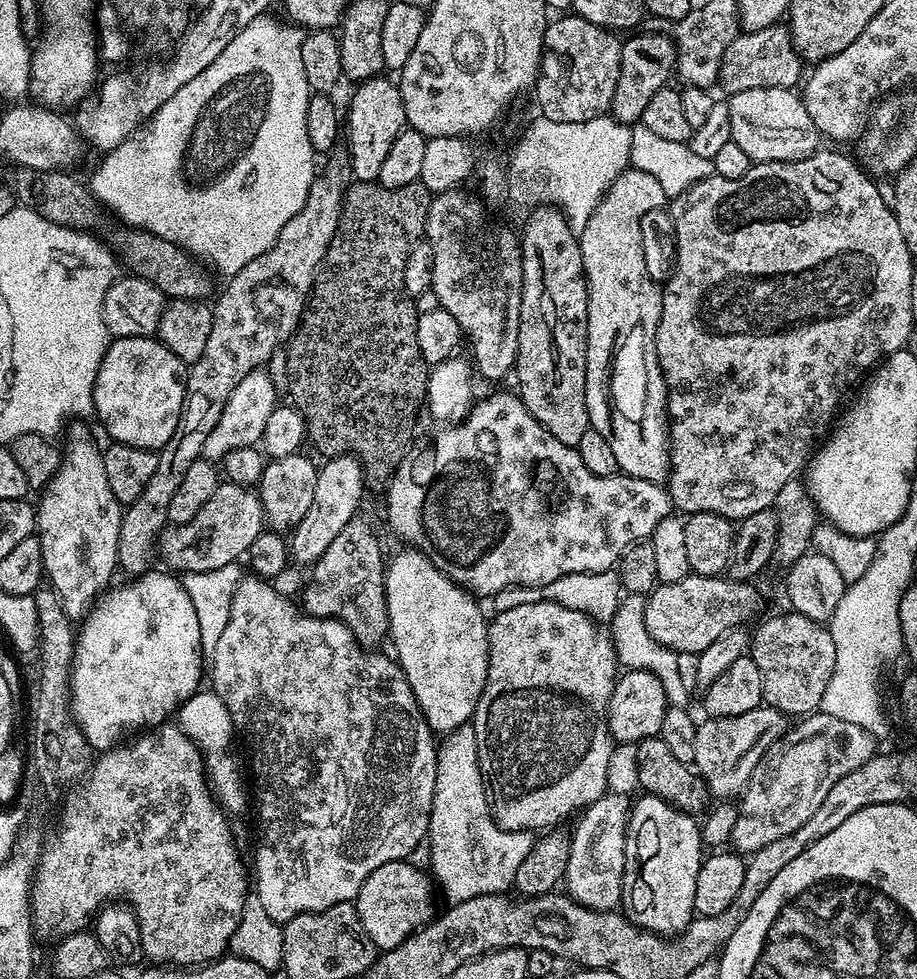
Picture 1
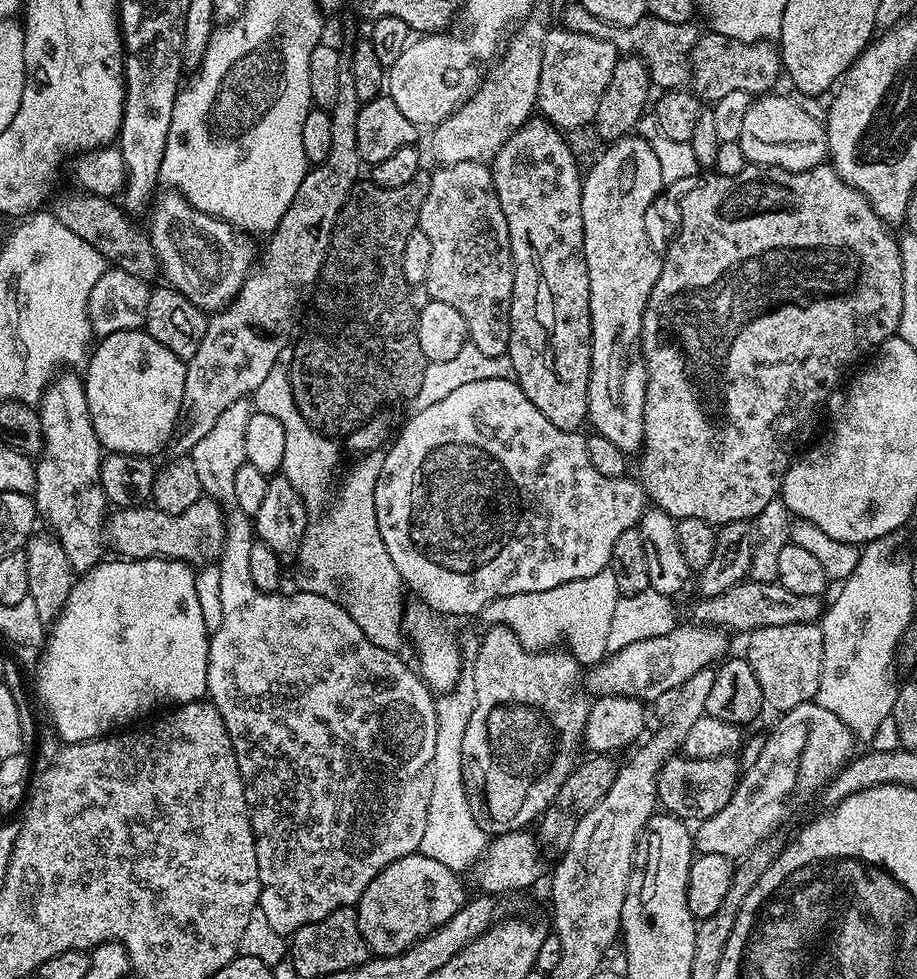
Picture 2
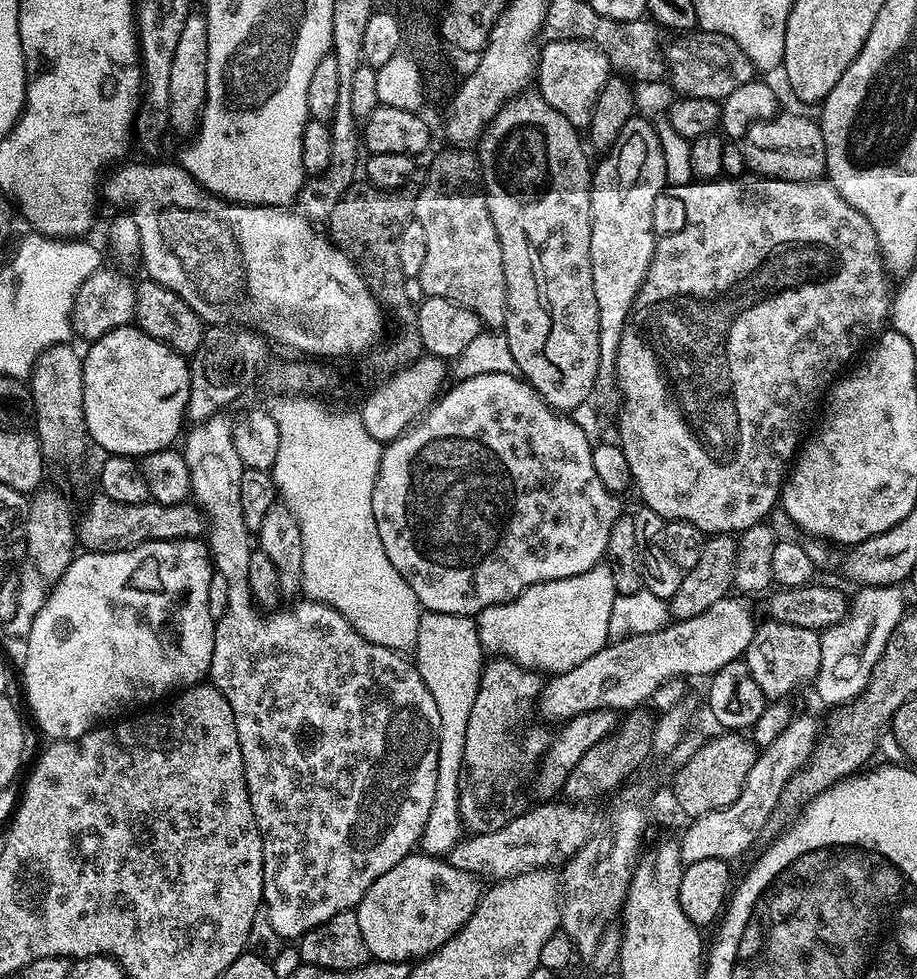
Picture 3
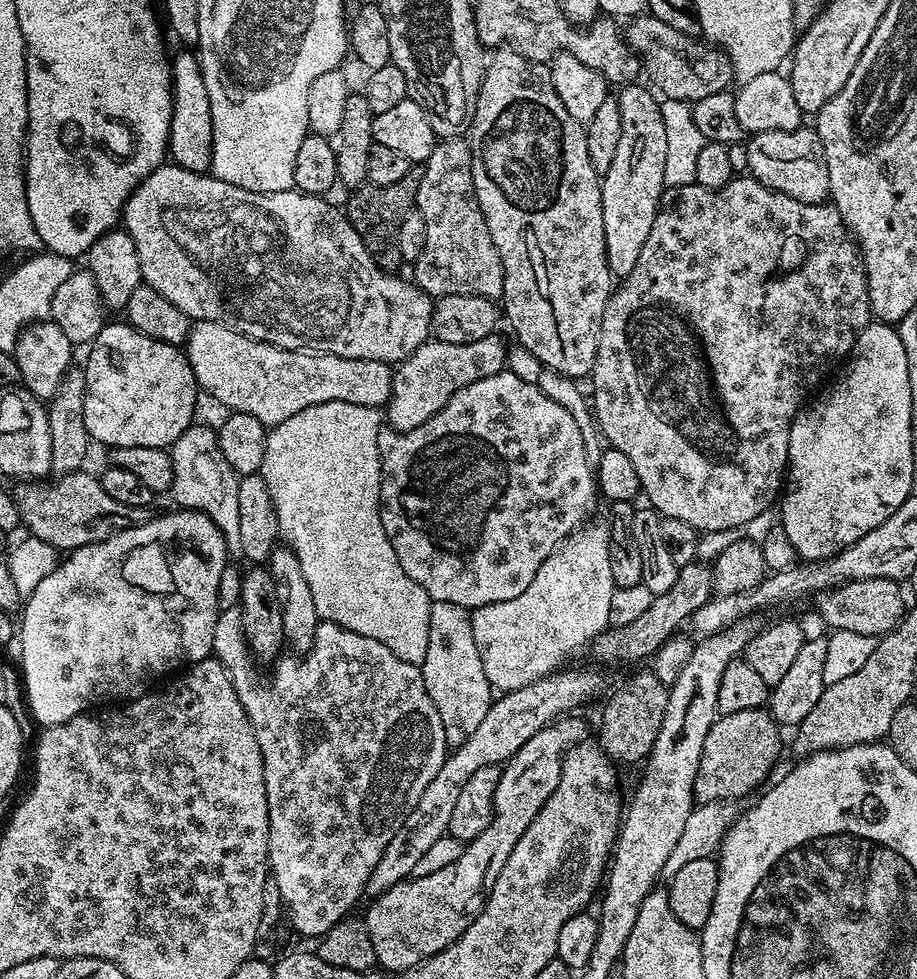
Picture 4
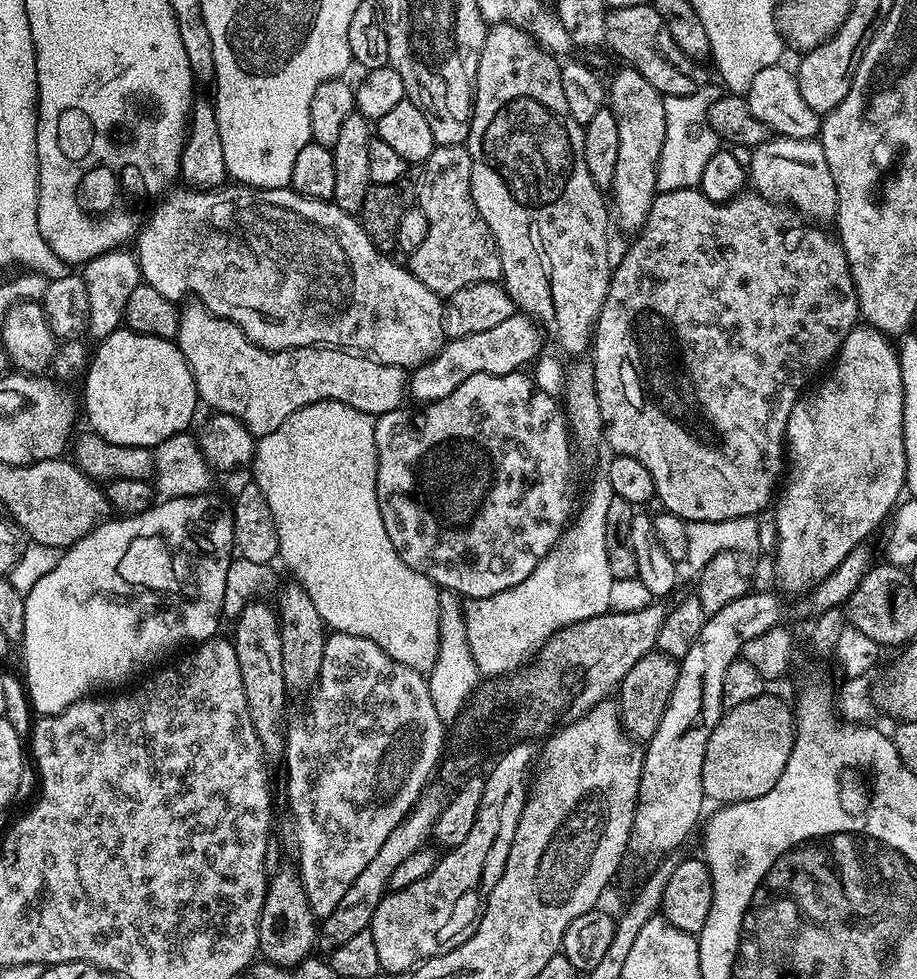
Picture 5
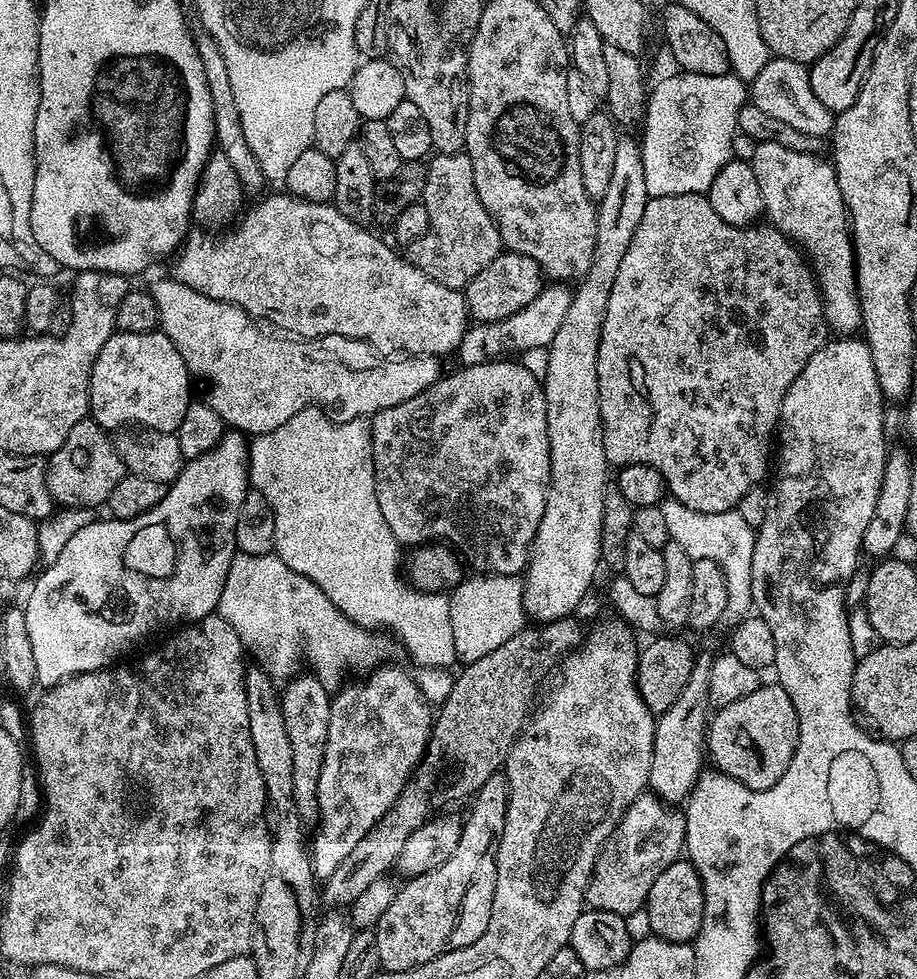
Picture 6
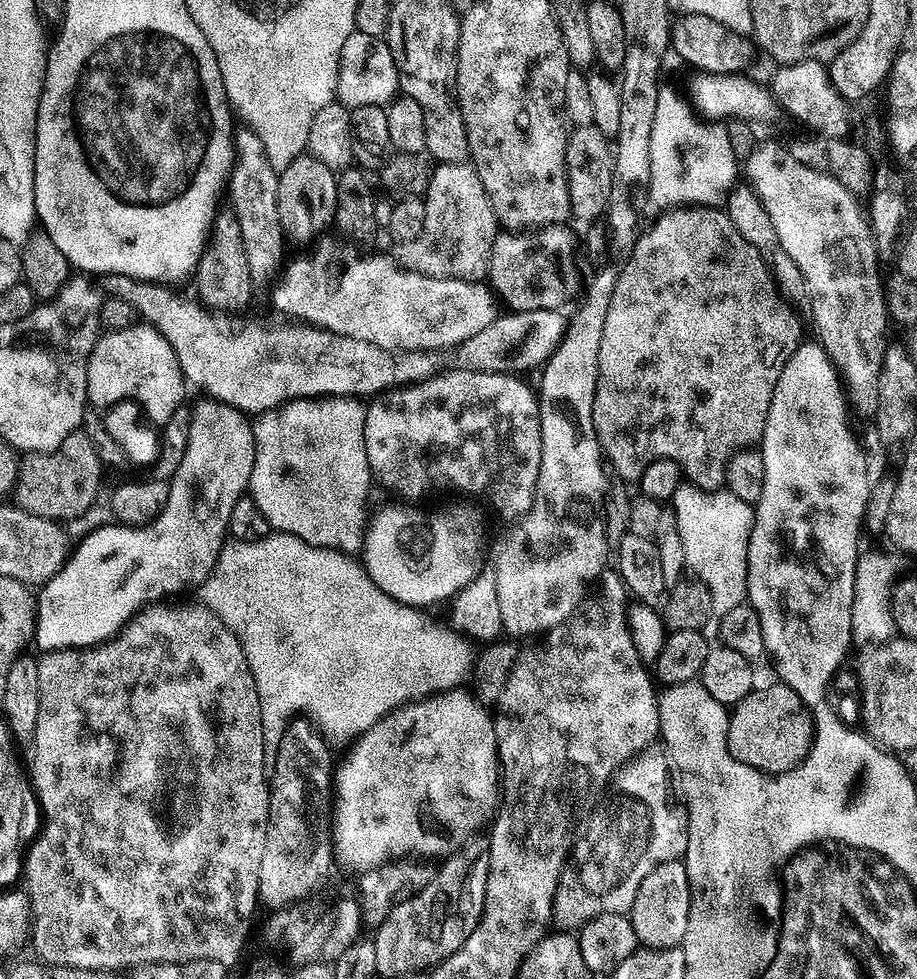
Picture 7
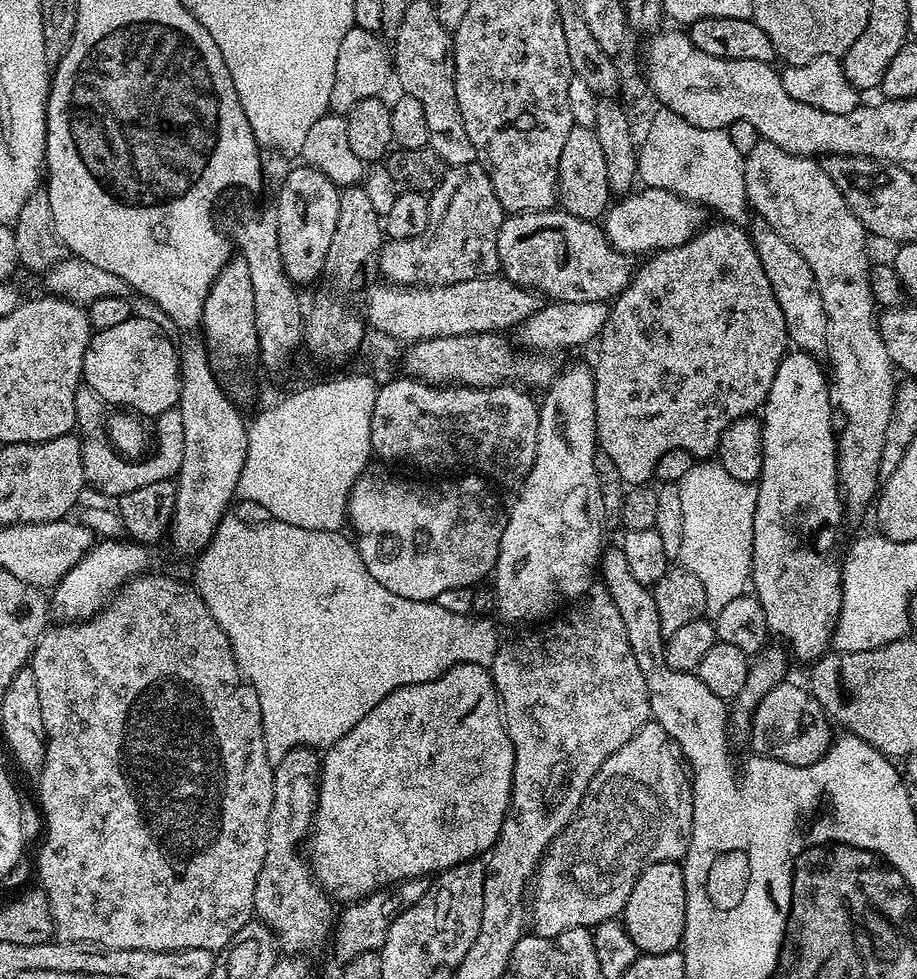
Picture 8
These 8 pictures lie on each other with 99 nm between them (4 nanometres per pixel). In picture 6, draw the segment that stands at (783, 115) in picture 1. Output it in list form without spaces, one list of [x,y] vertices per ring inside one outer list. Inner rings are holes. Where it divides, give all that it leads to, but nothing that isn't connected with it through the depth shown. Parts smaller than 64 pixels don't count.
[[[762,142],[757,144],[750,163],[762,190],[767,219],[802,249],[816,273],[829,329],[848,338],[862,328],[860,295],[856,289],[856,251],[852,248],[848,208],[842,190],[838,190],[836,169],[827,159],[820,159],[824,158],[778,146],[778,142]]]

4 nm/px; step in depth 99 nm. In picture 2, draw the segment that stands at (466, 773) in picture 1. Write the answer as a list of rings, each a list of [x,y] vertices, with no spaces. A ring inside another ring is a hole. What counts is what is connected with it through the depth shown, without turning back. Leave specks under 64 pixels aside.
[[[462,677],[452,687],[451,692],[443,693],[436,700],[436,737],[434,738],[434,758],[432,759],[432,785],[430,786],[430,810],[426,810],[426,830],[422,833],[419,855],[434,858],[434,862],[442,862],[452,872],[464,874],[471,869],[489,846],[489,837],[474,820],[470,810],[470,802],[466,798],[466,786],[462,778],[462,734],[466,734],[466,722],[470,722],[470,714],[474,714],[476,705],[476,684],[468,684]]]

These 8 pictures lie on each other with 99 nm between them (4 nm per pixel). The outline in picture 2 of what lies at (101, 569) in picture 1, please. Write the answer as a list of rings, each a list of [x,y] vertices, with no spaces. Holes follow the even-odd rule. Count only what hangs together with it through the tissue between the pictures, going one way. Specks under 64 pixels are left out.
[[[64,370],[53,376],[38,405],[44,449],[36,464],[34,499],[43,523],[45,520],[52,527],[49,528],[51,535],[56,537],[62,550],[66,550],[73,573],[83,574],[100,563],[105,555],[104,525],[110,505],[102,490],[102,445],[90,418],[84,381],[72,372],[75,371]]]

